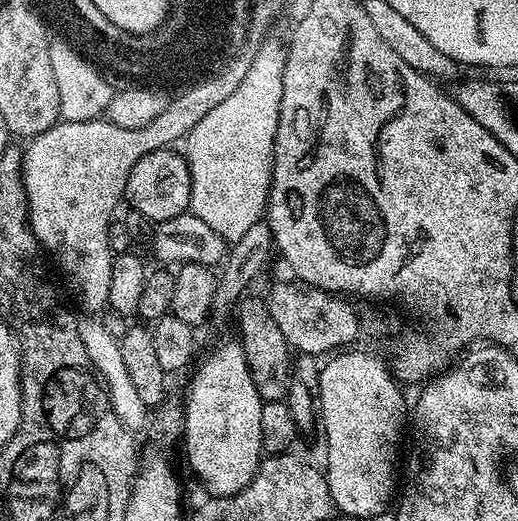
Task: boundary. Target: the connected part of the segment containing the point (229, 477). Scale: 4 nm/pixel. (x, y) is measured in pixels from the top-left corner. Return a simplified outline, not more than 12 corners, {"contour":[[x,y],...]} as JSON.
{"contour":[[240,343],[194,372],[183,442],[210,497],[263,460],[261,397]]}

